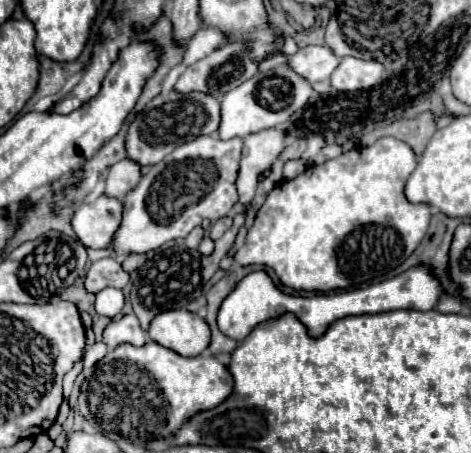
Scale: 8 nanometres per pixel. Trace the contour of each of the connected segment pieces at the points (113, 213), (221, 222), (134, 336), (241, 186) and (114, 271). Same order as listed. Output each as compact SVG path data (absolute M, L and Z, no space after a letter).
M98 197L94 203L90 205L82 205L74 217L72 217L72 229L78 237L78 241L88 247L88 249L106 249L112 241L112 235L114 231L118 229L120 225L120 219L122 219L122 203L118 199L112 199L112 197Z
M228 215L228 217L218 219L218 221L210 227L210 237L212 237L214 241L216 241L216 239L220 239L220 237L222 237L222 233L230 229L230 225L232 225L232 217L230 217L230 215Z
M134 313L112 321L106 331L104 331L104 343L108 345L108 349L112 351L114 347L122 345L122 343L130 343L130 345L146 345L148 343L148 335L146 331L142 331L138 317Z
M264 129L244 137L242 161L240 161L240 171L236 179L240 205L244 207L250 205L258 187L258 177L266 169L270 169L270 165L282 153L284 141L286 141L286 133L276 129Z
M104 257L104 259L98 259L96 263L92 263L86 271L86 279L84 279L84 285L90 293L98 293L100 289L104 287L118 287L118 289L124 289L126 283L130 281L128 273L120 267L120 263L112 257Z

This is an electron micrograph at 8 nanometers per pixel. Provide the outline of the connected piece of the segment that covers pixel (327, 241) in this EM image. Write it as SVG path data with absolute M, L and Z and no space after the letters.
M394 137L378 139L370 147L342 153L324 165L310 165L292 181L278 183L260 207L246 243L234 255L242 267L258 265L270 267L280 283L296 291L336 291L366 287L398 265L402 265L420 245L428 231L430 207L426 203L410 203L404 197L404 183L416 169L416 155L412 149Z

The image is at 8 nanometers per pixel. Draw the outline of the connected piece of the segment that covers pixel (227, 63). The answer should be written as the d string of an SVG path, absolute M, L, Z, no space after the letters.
M226 43L224 47L216 49L214 53L210 53L208 57L196 61L194 65L190 65L178 79L174 91L178 93L190 93L190 91L202 91L202 93L210 93L218 99L222 99L230 89L242 85L246 79L254 77L256 75L256 69L258 65L252 63L248 59L248 53L244 49L242 43Z

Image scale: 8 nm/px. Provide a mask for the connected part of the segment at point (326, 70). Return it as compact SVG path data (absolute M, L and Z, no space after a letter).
M326 45L304 47L294 57L288 59L288 67L292 71L298 71L298 75L302 75L310 83L326 81L338 67L338 63L340 59Z

